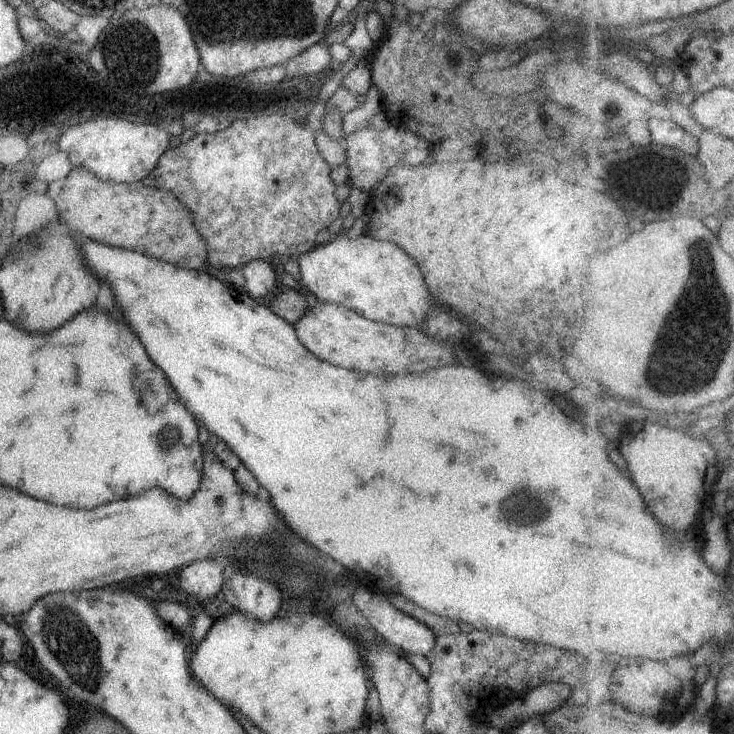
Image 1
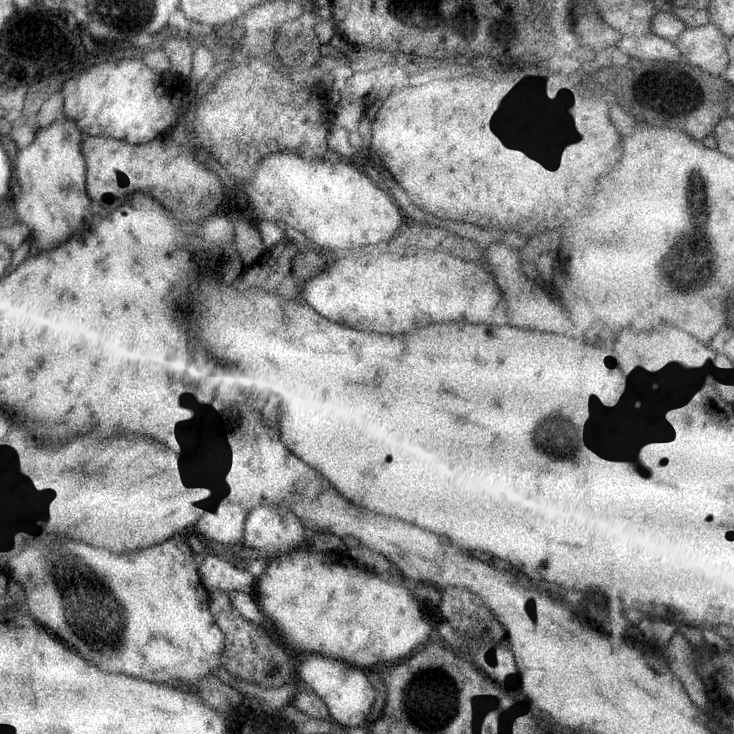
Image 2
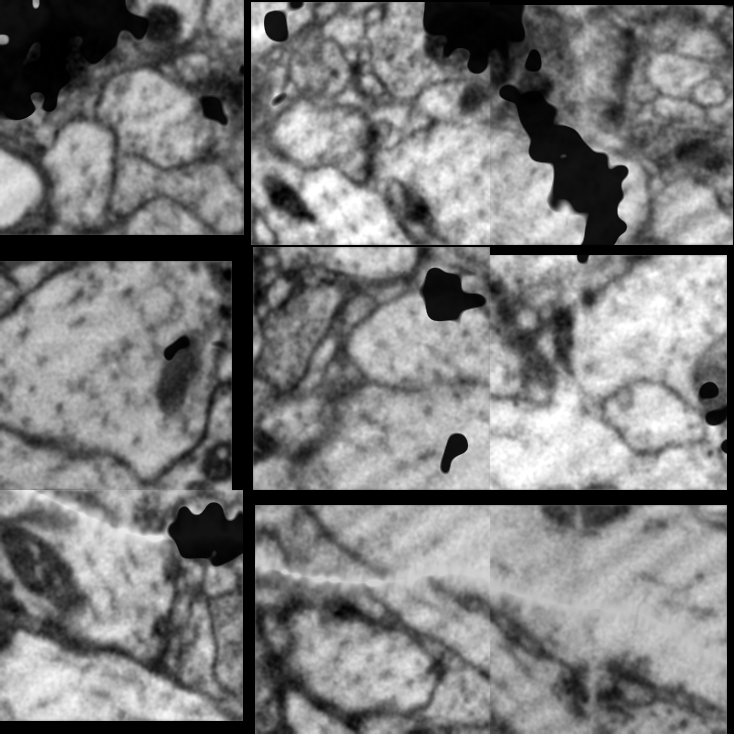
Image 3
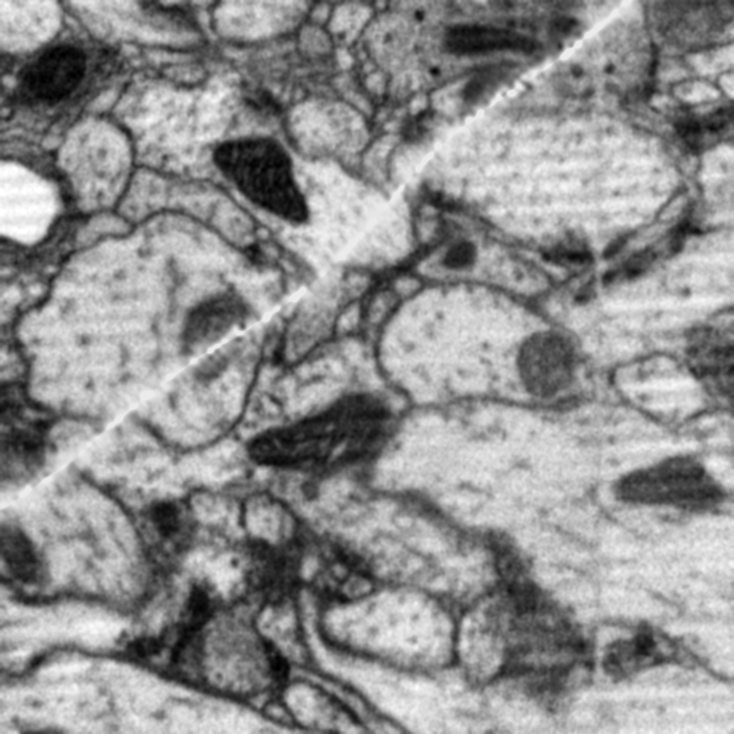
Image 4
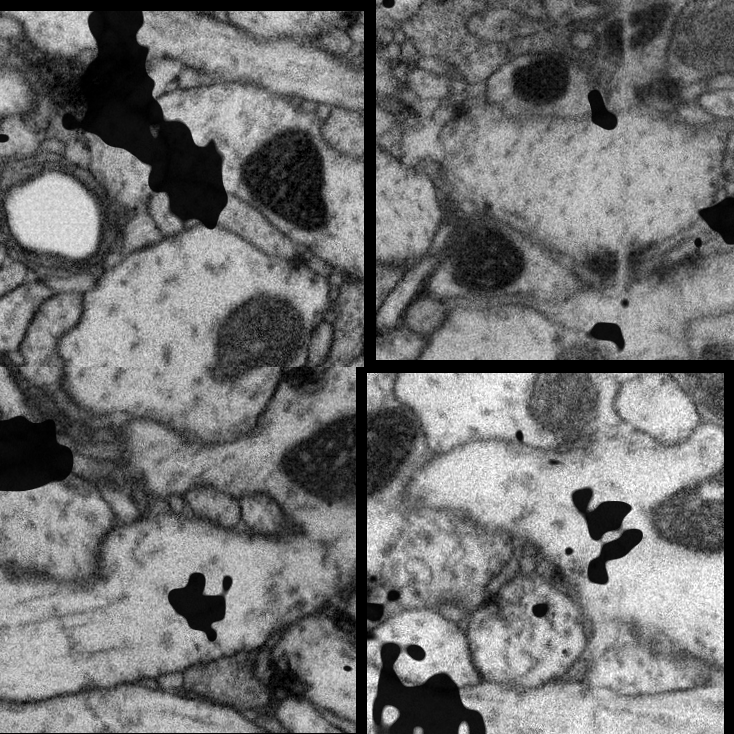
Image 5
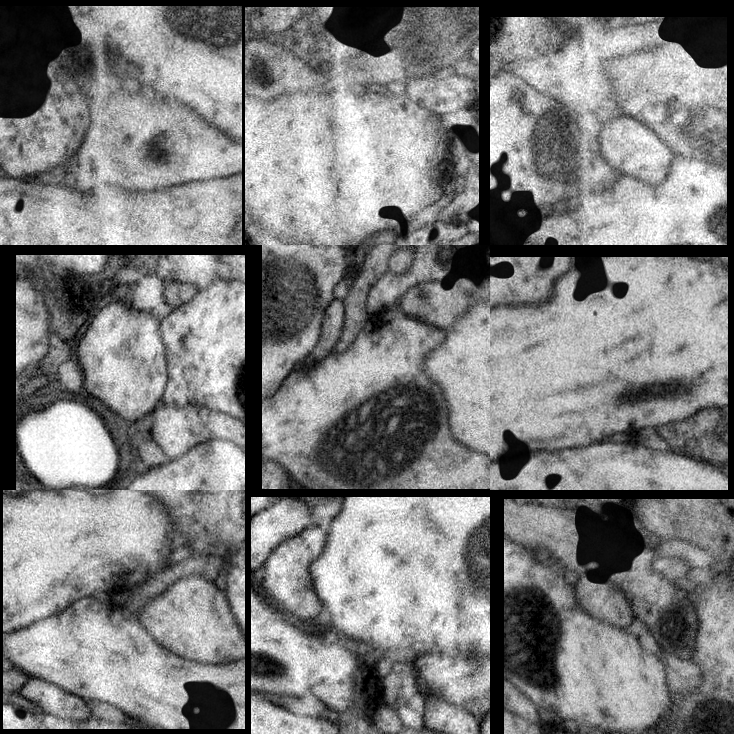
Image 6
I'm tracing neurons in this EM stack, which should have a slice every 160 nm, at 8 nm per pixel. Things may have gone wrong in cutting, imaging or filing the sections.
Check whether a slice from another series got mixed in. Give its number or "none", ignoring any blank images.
none

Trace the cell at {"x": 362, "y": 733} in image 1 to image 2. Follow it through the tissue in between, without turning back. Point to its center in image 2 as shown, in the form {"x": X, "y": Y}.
{"x": 346, "y": 690}

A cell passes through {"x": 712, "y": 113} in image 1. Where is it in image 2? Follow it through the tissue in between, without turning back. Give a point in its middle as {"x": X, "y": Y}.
{"x": 733, "y": 10}

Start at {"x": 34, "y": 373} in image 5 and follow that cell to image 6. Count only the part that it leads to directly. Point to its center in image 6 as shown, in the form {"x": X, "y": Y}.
{"x": 286, "y": 577}

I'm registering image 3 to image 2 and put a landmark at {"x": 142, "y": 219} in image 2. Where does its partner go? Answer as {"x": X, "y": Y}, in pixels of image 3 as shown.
{"x": 143, "y": 268}

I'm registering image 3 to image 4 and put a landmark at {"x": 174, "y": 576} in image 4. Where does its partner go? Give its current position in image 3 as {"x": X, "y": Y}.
{"x": 173, "y": 568}

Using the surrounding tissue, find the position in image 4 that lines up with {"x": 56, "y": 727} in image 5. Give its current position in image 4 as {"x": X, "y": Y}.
{"x": 57, "y": 711}

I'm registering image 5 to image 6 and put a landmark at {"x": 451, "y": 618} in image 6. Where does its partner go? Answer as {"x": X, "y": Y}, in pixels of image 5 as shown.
{"x": 210, "y": 379}

